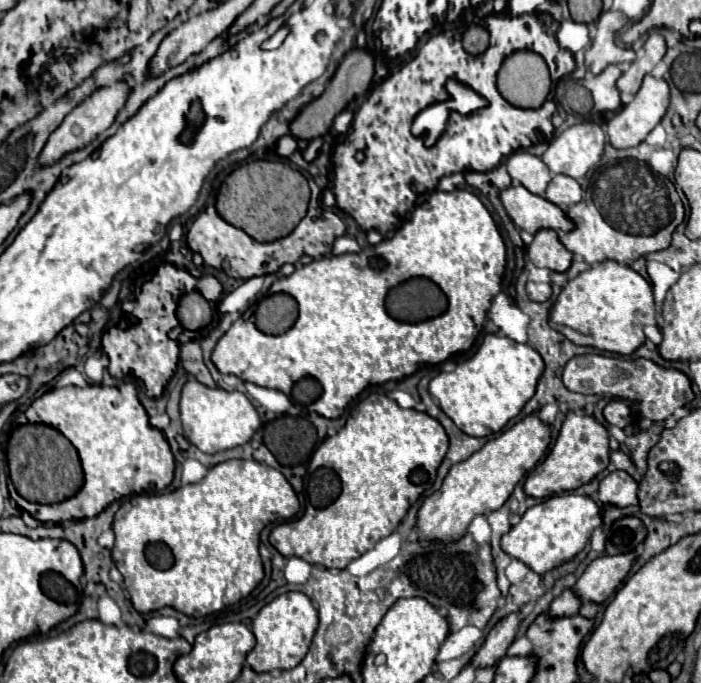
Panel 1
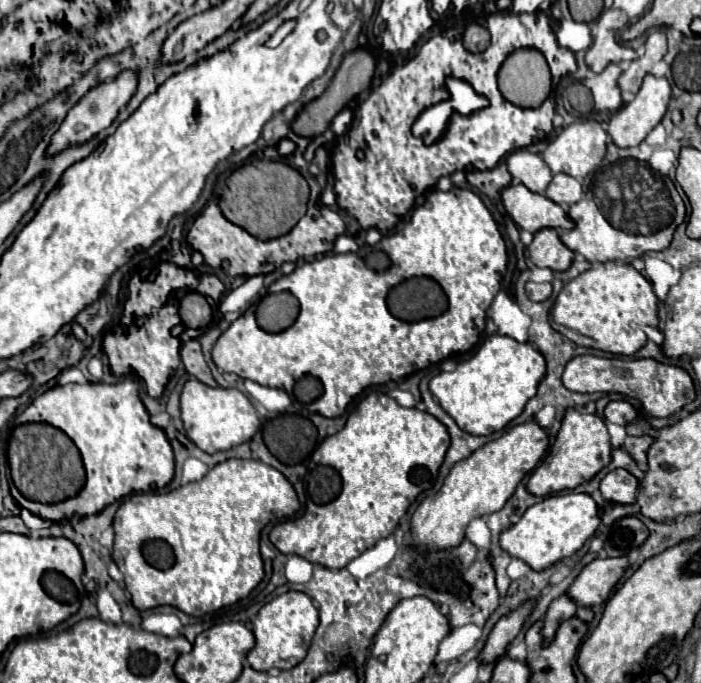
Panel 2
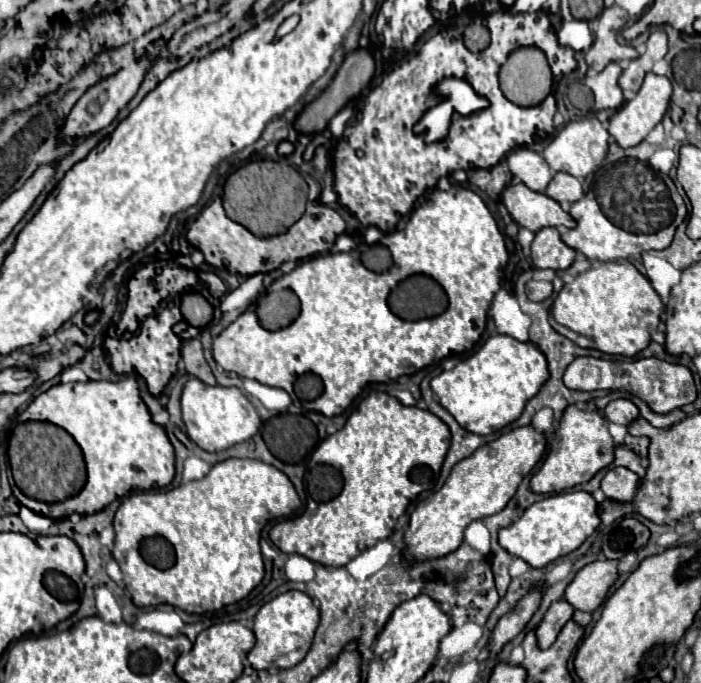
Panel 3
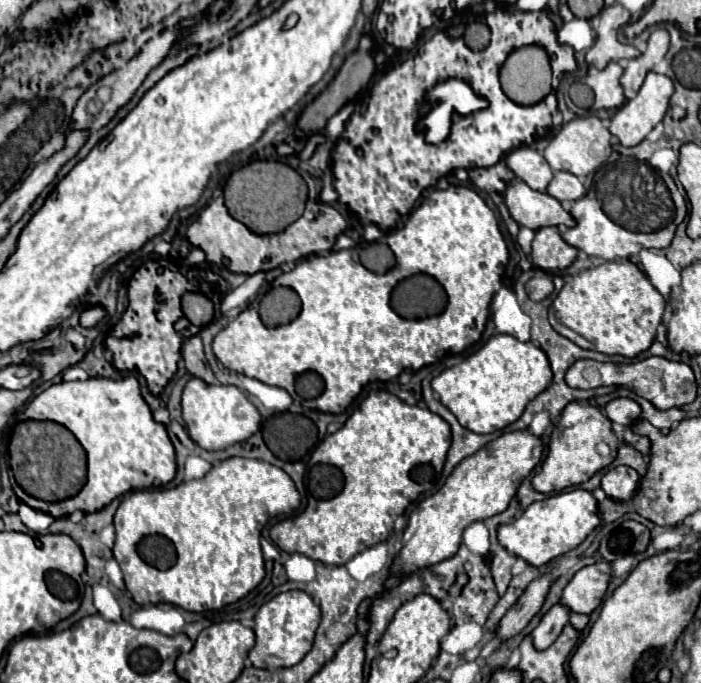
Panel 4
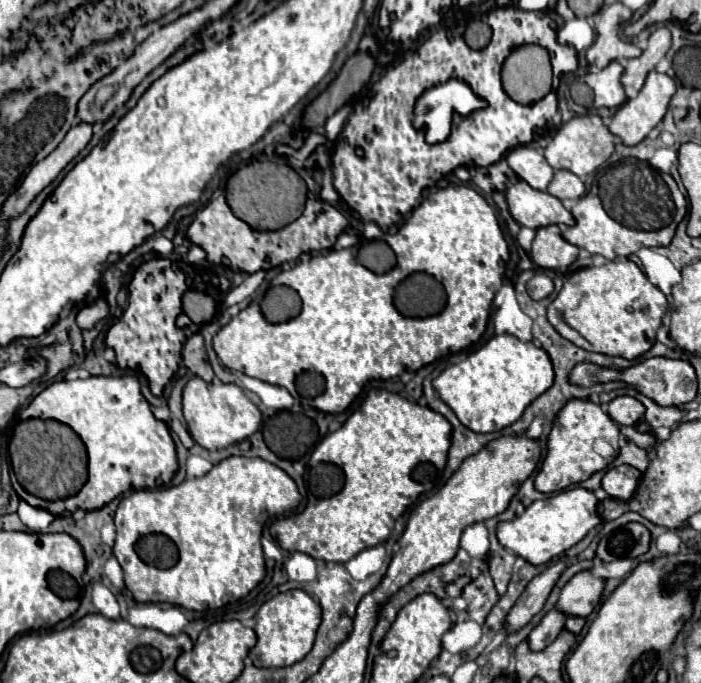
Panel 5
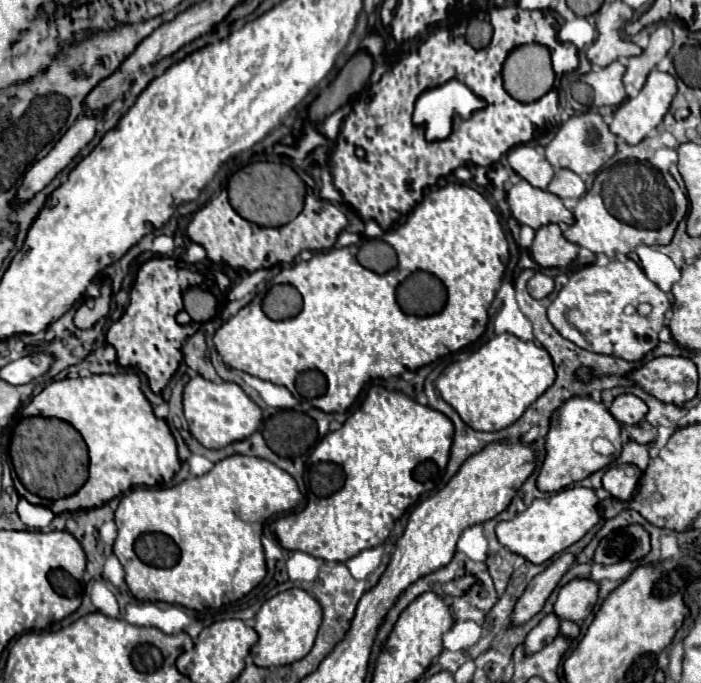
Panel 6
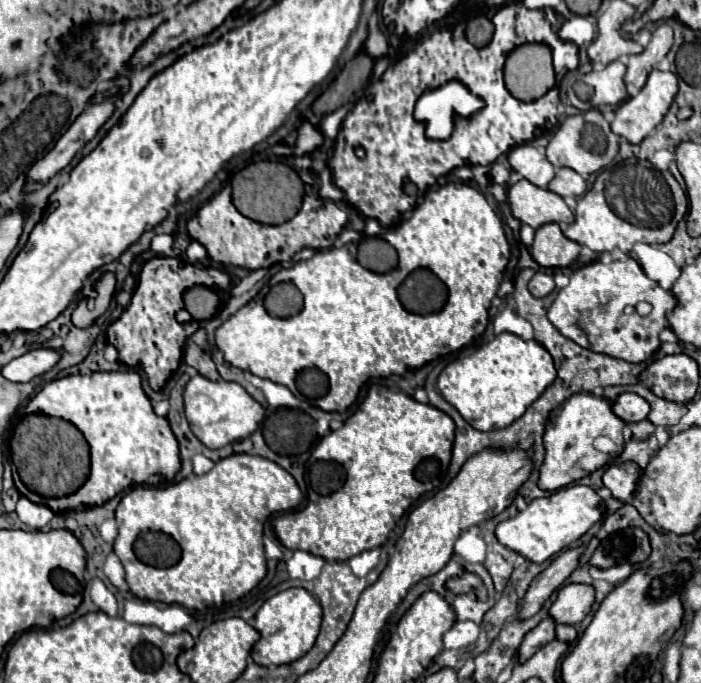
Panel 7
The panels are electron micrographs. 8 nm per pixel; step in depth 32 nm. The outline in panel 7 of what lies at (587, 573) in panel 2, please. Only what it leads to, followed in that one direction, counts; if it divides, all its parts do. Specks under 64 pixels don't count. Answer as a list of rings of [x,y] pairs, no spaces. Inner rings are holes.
[[[568,584],[558,590],[558,598],[548,610],[554,624],[576,626],[590,612],[594,602],[594,588],[586,584]]]

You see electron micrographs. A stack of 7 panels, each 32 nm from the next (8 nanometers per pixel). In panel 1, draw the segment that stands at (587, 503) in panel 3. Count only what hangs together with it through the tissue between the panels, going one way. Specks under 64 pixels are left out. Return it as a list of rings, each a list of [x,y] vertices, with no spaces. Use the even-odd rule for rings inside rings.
[[[560,494],[528,508],[520,522],[512,526],[502,536],[502,550],[512,558],[522,560],[534,572],[544,574],[558,564],[574,558],[590,540],[594,528],[602,524],[602,514],[598,504],[590,496],[580,494]]]

